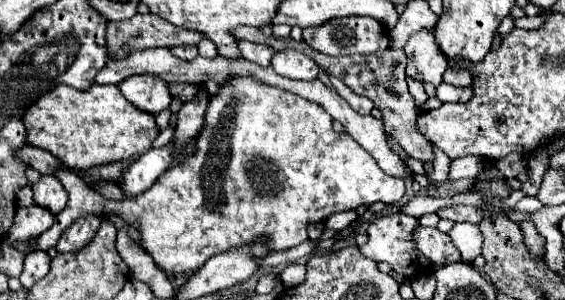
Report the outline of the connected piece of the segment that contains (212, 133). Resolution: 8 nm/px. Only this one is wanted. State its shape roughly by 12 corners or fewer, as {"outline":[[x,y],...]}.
{"outline":[[252,78],[210,98],[198,154],[138,198],[62,170],[36,240],[118,216],[194,274],[376,202],[384,174],[320,104]]}

